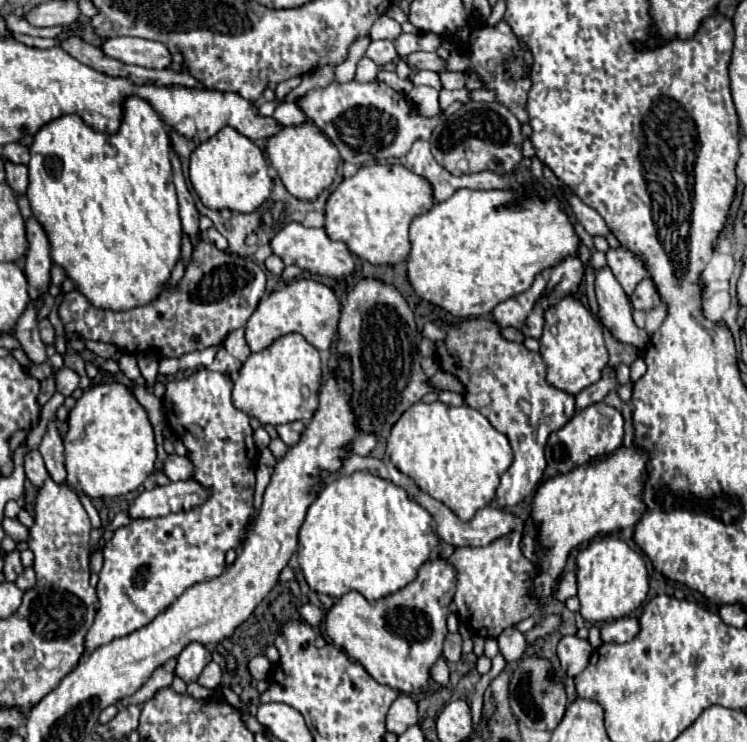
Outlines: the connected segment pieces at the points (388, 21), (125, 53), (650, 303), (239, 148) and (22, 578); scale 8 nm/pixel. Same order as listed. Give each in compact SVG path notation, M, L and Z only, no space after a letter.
M384 14L384 16L380 16L380 18L372 24L369 36L372 40L388 39L393 42L400 32L402 32L400 24L398 24L396 20L392 20L390 16Z
M108 38L102 42L102 52L108 58L120 60L124 64L136 64L144 68L164 70L170 66L170 52L160 42L144 40L144 38Z
M644 278L636 286L636 290L630 294L630 302L632 302L632 306L636 310L644 310L646 312L646 310L652 310L654 306L658 306L662 300L660 300L660 296L658 296L652 280L650 278Z
M226 126L210 140L202 142L190 156L190 182L200 196L202 204L210 210L232 210L232 212L254 212L272 190L272 178L268 176L268 164L260 148Z
M24 568L24 572L18 576L18 580L16 580L16 586L20 588L20 590L30 590L32 586L36 584L36 574L34 574L34 570L32 568Z

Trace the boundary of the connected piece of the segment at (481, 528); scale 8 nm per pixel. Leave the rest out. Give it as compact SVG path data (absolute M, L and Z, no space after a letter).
M402 478L402 482L404 482L404 484L398 484L398 486L404 488L406 494L408 494L414 502L418 502L422 508L426 508L426 510L430 512L430 516L432 516L434 522L436 522L436 532L438 532L438 536L440 536L442 540L446 540L448 544L456 546L456 548L458 548L458 546L486 546L486 544L490 544L492 540L496 540L496 538L500 538L500 536L508 534L508 530L522 528L522 522L520 522L514 514L508 514L508 512L504 512L504 510L494 510L494 508L490 508L490 506L478 510L472 520L460 522L460 518L456 518L456 514L454 514L448 506L444 506L442 502L438 502L438 500L434 500L432 496L424 494L416 484L410 482L410 478Z

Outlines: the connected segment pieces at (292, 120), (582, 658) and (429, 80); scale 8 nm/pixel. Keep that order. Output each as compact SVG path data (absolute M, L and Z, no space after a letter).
M298 100L280 104L280 106L276 108L276 112L274 112L274 118L276 118L282 126L298 126L298 124L308 122L308 118L306 118L306 114L302 112L302 108L298 108Z
M564 636L558 644L558 658L562 664L562 670L570 678L574 678L578 672L582 672L590 660L592 646L588 640L580 640L578 636Z
M418 70L418 72L412 72L410 82L412 82L412 84L426 84L426 86L432 86L432 88L436 88L436 90L442 90L440 76L438 76L436 72L430 72L430 70Z

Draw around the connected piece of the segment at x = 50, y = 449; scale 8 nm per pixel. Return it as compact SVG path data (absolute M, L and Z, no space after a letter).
M52 420L38 450L40 450L40 454L42 454L44 462L46 462L46 470L48 470L50 478L56 484L66 484L66 468L64 468L64 456L62 456L60 430L62 430L62 422Z

